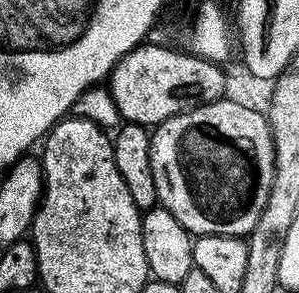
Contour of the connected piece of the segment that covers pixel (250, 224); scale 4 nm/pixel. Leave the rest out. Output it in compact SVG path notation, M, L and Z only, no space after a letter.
M220 99L177 114L154 126L151 133L153 183L157 183L158 204L167 209L192 235L229 235L246 238L265 211L273 187L274 140L270 123L262 112L239 101Z

